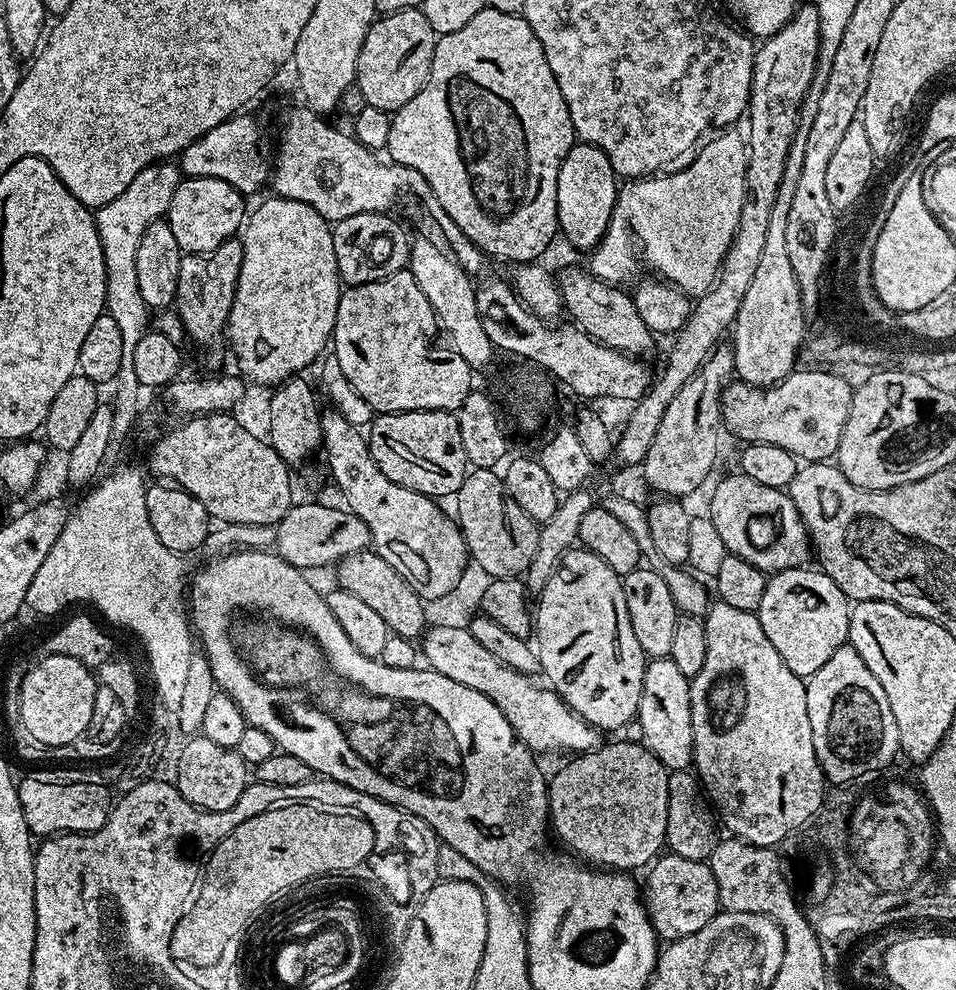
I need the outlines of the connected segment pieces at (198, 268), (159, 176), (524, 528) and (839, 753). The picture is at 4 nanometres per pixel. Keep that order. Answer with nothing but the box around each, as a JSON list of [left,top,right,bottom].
[[175,238,243,370],[95,162,182,442],[454,468,540,580],[804,646,900,786]]

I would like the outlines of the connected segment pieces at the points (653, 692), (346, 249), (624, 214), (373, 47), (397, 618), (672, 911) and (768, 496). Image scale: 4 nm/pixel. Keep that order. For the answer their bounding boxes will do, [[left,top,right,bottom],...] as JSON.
[[636,658,694,772],[332,212,412,285],[590,134,748,298],[355,7,438,114],[335,550,426,641],[642,854,721,942],[708,472,811,574]]

